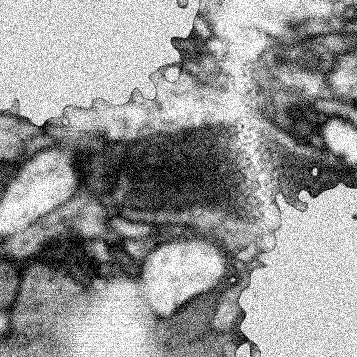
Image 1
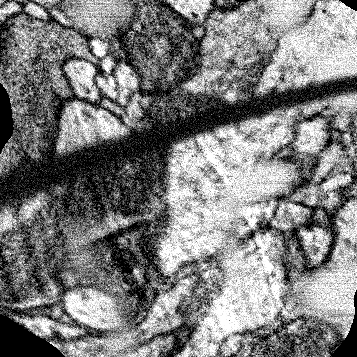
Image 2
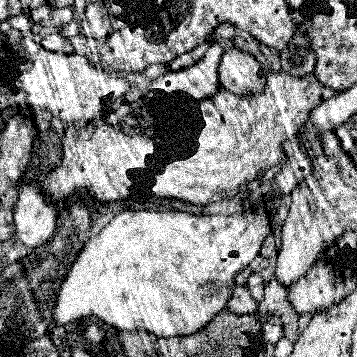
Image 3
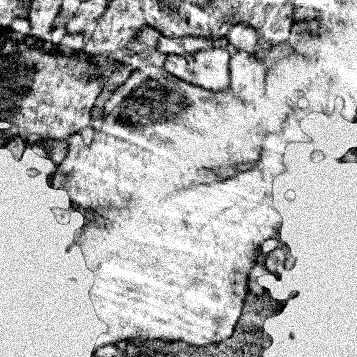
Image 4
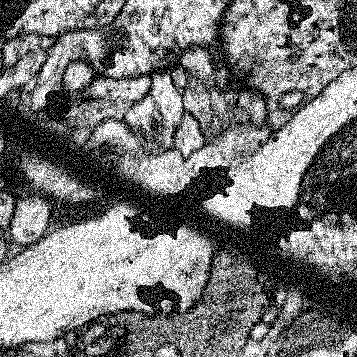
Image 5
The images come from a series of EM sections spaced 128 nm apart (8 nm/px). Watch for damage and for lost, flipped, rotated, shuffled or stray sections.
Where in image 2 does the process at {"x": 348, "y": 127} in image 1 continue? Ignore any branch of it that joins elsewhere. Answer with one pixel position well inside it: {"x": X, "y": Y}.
{"x": 94, "y": 309}

